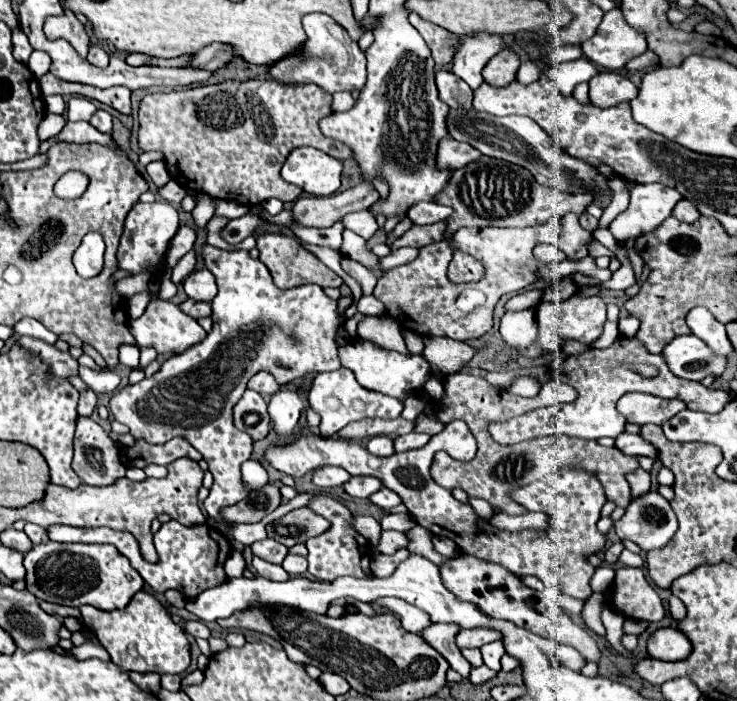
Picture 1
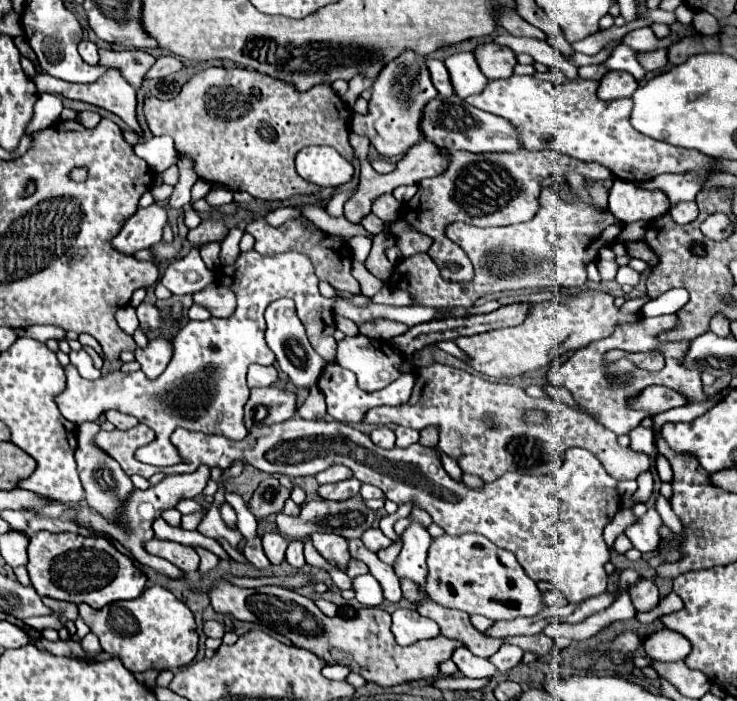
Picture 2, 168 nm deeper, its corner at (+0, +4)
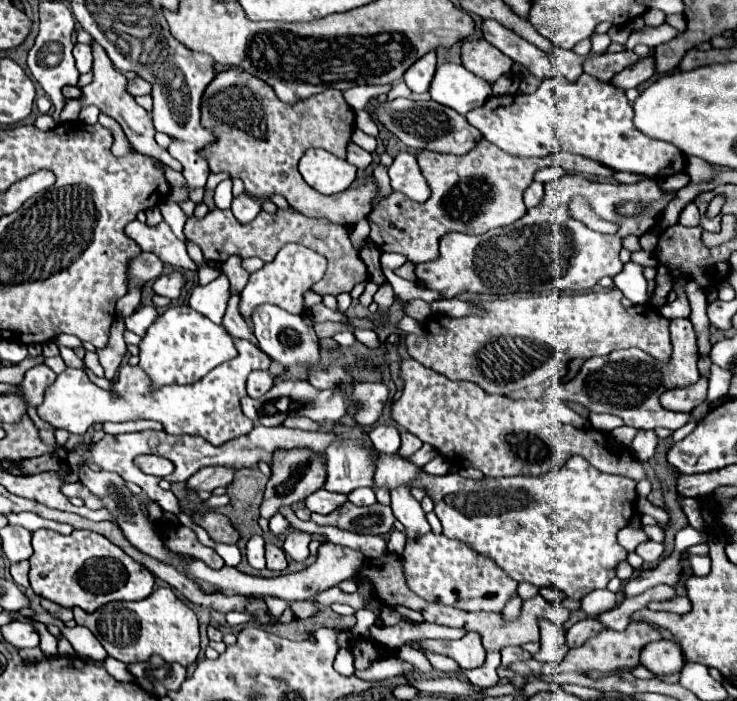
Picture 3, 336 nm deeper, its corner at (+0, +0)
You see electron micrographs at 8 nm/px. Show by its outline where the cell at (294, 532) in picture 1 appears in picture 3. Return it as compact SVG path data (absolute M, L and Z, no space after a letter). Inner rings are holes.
M345 502L331 514L313 512L311 520L317 526L335 526L357 534L387 534L393 528L395 516L389 506L381 506L377 502L373 506L355 506L351 502Z

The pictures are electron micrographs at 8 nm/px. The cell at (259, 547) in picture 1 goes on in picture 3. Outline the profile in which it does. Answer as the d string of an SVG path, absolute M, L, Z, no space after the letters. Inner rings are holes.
M265 544L265 558L267 558L267 568L269 570L285 570L287 568L287 558L283 548L275 546L275 544Z

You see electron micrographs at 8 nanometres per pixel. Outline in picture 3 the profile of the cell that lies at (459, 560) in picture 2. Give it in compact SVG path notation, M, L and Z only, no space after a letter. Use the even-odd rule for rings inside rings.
M429 532L415 542L407 542L405 552L401 554L401 562L409 588L427 602L453 606L465 612L483 610L501 614L505 604L517 596L519 584L513 578L507 578L507 574L495 566L495 560L479 554L465 542L449 540L443 534L437 536Z

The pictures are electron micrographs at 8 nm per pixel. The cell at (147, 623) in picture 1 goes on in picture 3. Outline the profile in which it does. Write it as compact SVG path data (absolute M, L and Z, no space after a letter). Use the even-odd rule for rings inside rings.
M157 588L149 598L139 602L109 602L93 614L73 608L75 622L89 628L103 644L109 656L125 662L147 662L151 656L161 656L165 662L179 662L189 666L199 654L199 622L191 608L181 602L171 588Z

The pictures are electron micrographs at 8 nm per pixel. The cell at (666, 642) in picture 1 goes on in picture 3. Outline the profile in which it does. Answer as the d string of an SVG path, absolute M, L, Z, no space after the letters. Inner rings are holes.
M657 640L643 648L641 664L649 668L655 676L665 676L665 674L679 672L685 666L685 660L677 642Z

